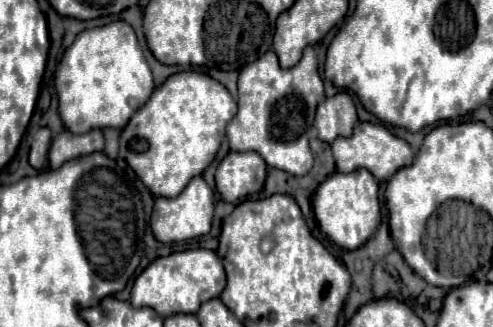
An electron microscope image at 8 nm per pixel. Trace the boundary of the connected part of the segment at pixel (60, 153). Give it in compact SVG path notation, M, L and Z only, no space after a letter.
M68 130L60 132L54 140L52 140L52 148L50 148L50 166L52 168L60 168L60 164L64 164L66 160L72 160L76 156L84 156L84 154L92 154L104 148L104 136L100 138L100 130L90 130L86 134L72 134Z

